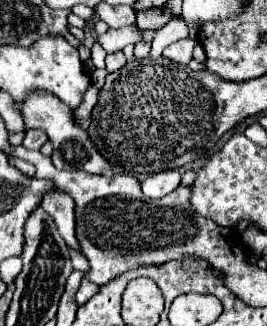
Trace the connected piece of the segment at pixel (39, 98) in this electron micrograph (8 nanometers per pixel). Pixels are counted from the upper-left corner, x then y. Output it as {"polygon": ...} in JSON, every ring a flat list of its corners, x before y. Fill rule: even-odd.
{"polygon":[[33,92,33,94,25,96,25,104,21,106,21,116,25,122,25,130,43,128,47,132,49,140,55,146,55,150,53,150,55,162,53,164,57,170,85,170,89,174,101,174,103,170,111,168,111,164,95,150,85,128,77,126,73,122,71,108,65,102,57,100,57,96,53,96,51,92]]}

